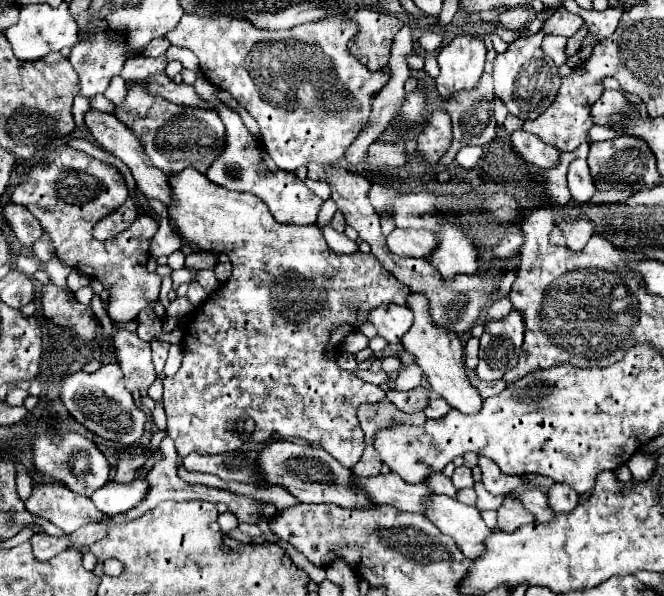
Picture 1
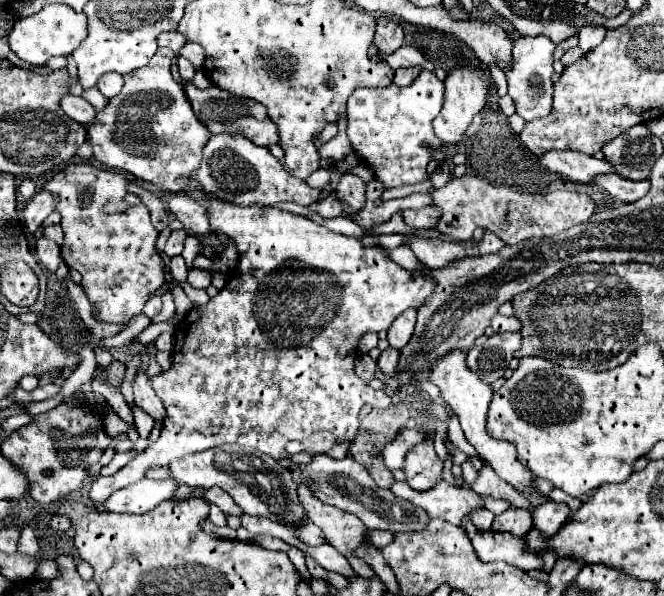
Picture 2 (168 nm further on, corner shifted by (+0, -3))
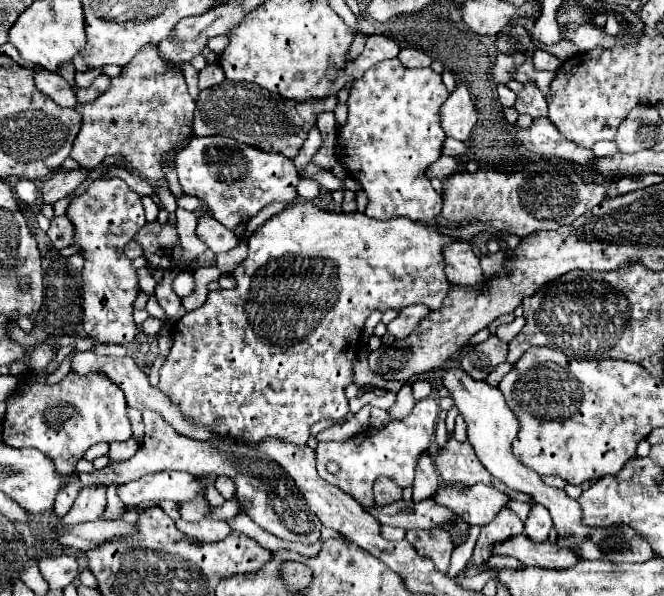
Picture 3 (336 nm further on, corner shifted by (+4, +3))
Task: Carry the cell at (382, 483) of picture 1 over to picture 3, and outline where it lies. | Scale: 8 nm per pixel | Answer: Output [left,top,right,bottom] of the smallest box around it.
[432,483,510,525]

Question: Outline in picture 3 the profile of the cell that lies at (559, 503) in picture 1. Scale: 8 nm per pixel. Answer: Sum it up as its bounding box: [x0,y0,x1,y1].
[524,503,552,543]

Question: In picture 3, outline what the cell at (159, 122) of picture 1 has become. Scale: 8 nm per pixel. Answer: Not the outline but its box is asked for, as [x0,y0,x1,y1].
[72,45,194,181]

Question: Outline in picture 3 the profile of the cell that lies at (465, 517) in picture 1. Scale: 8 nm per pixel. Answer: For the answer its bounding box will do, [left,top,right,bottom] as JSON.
[492,533,578,569]

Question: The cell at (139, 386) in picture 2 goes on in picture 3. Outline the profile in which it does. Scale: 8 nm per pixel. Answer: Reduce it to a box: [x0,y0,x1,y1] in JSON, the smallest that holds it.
[82,409,320,545]

